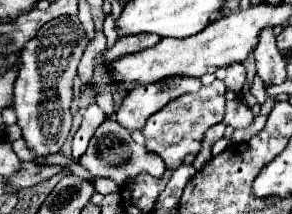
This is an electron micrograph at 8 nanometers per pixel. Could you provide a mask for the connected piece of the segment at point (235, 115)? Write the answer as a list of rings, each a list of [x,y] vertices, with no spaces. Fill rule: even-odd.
[[[226,102],[226,114],[224,114],[224,124],[232,126],[234,130],[238,128],[248,128],[252,124],[252,112],[244,104],[238,102]]]

